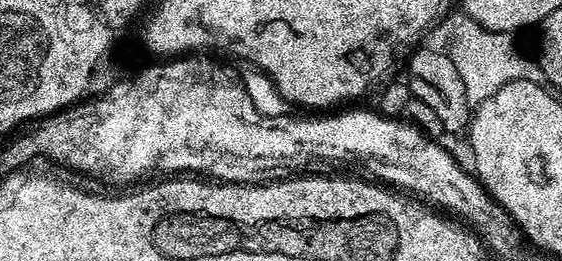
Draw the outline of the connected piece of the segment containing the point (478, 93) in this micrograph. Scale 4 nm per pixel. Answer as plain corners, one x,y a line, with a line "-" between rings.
466,16
451,30
451,47
449,53
453,64
457,64
457,72
461,72
461,80
465,84
465,96
473,104
489,100
497,88
509,84
513,80
529,80
539,82
539,64
534,57
519,51
519,46
512,35
487,30
481,23

